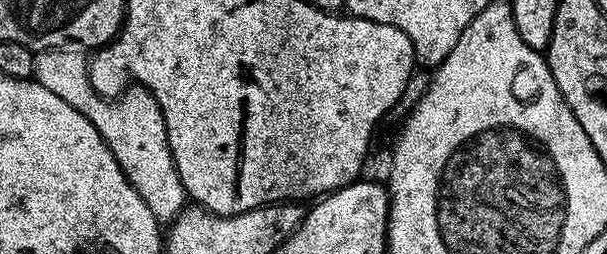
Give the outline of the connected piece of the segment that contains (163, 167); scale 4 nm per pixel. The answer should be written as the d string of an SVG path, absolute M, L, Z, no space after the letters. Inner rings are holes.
M65 47L39 52L34 60L35 80L92 121L108 149L112 149L112 157L116 157L124 177L128 177L159 224L173 223L188 196L170 152L164 113L156 97L141 85L131 85L117 97L100 95L91 85L87 56L76 51L79 50Z

